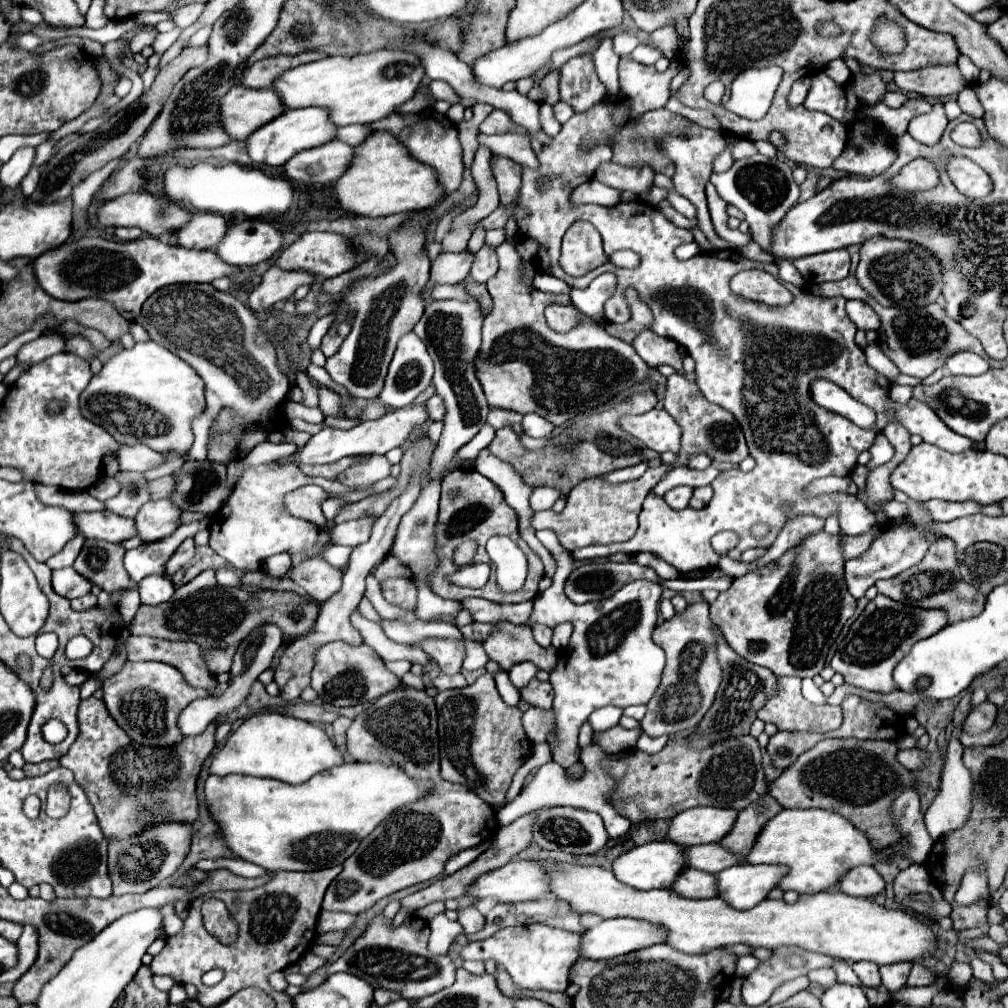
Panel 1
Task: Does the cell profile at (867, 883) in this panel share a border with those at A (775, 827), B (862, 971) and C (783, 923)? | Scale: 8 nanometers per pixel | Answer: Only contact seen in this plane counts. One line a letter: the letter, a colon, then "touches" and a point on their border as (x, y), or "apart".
A: touches (851, 869)
B: apart
C: touches (853, 895)

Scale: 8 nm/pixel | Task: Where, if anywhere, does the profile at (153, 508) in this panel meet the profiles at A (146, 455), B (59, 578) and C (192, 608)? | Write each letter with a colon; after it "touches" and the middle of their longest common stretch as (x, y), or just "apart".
A: apart
B: apart
C: apart

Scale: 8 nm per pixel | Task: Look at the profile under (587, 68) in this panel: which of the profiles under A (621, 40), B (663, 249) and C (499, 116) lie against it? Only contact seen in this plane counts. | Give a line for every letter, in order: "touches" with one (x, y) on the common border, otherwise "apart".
A: apart
B: touches (590, 108)
C: apart

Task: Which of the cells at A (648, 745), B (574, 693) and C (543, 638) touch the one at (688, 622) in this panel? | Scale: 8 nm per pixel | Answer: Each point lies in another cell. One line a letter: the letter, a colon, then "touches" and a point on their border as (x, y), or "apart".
A: touches (657, 735)
B: touches (664, 666)
C: apart

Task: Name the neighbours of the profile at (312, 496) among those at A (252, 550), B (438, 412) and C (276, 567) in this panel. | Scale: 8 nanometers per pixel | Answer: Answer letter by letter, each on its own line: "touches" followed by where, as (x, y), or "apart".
A: touches (298, 516)
B: apart
C: apart

